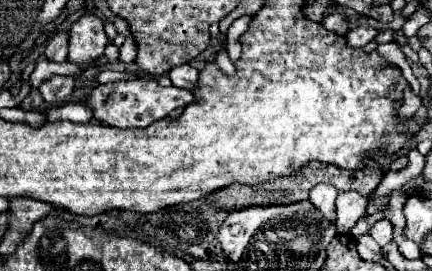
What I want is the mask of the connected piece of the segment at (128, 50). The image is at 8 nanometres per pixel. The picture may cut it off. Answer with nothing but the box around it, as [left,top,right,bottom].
[118,35,138,63]

